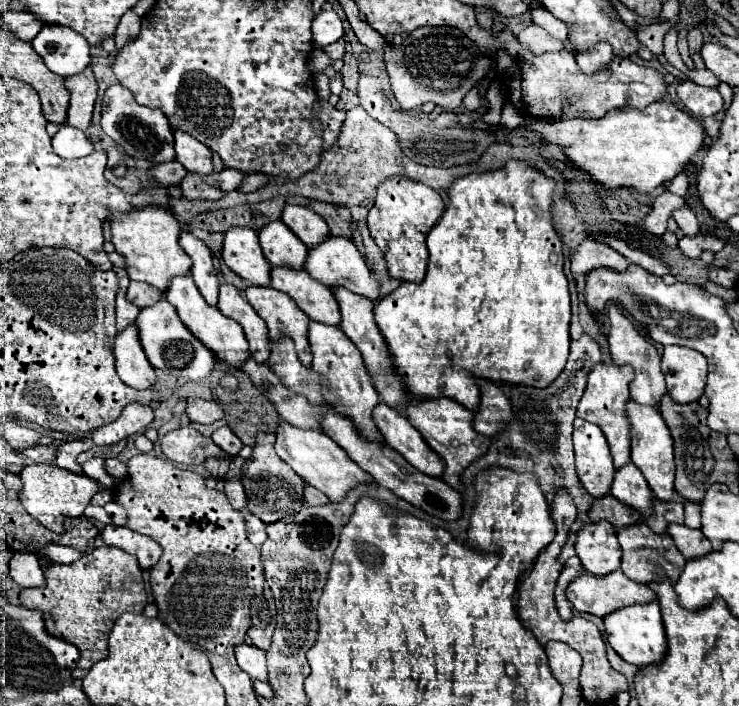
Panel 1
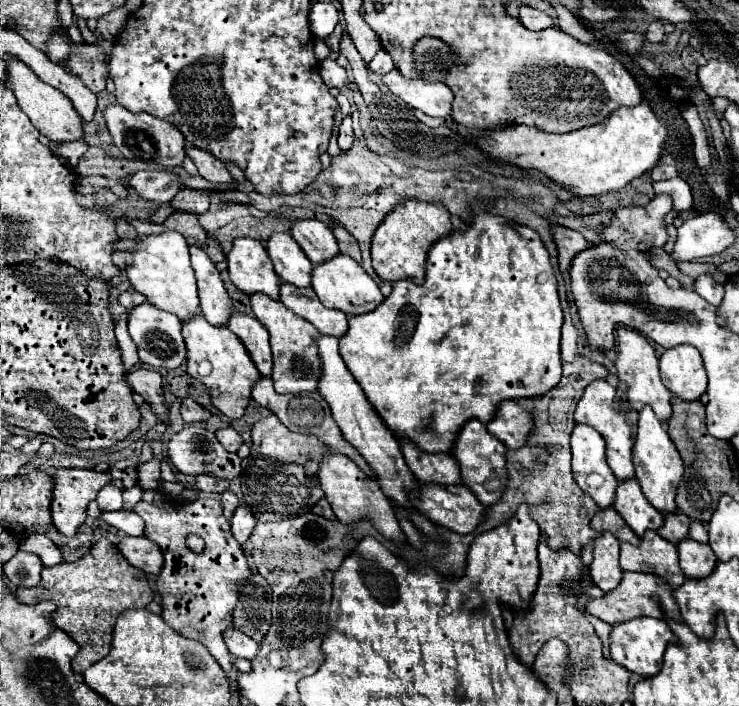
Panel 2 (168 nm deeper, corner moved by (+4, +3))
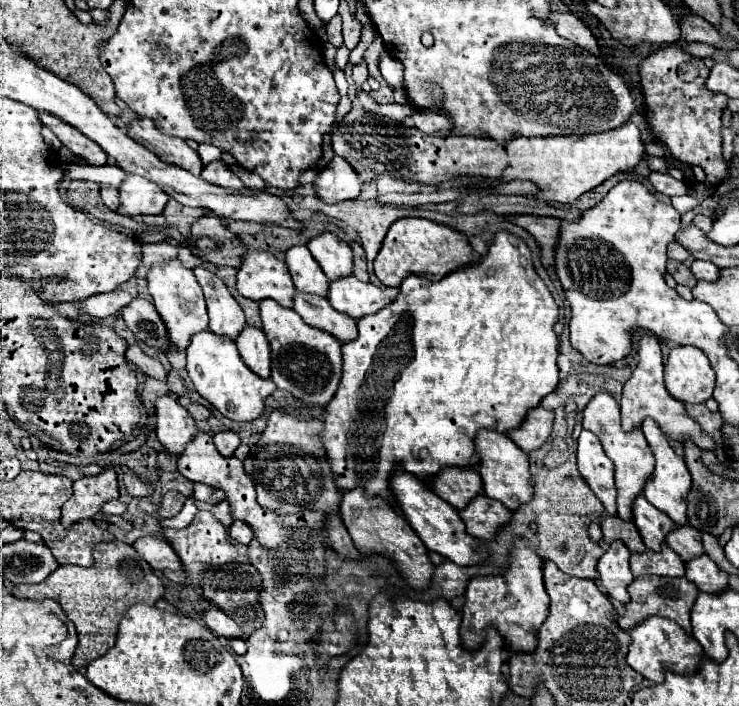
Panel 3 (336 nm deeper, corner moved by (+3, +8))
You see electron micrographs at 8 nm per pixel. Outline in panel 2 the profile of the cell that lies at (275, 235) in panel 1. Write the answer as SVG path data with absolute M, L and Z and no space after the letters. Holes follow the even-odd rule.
M282 232L272 234L270 240L266 242L266 250L282 282L298 288L310 286L312 262L306 258L300 246L296 246L296 240L290 234L282 234Z

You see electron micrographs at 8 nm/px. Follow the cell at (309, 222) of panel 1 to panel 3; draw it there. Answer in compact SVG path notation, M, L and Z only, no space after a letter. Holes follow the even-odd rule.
M325 231L325 233L317 235L317 237L313 237L307 243L307 249L311 251L311 255L321 265L321 269L325 271L325 275L329 279L345 277L345 275L353 273L351 247L345 241L337 239L337 235Z

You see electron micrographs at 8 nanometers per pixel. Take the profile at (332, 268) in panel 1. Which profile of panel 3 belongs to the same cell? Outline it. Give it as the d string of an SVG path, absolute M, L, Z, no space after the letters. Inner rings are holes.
M355 275L339 277L329 281L329 303L341 313L349 313L353 319L359 319L369 313L377 313L391 299L385 297L383 289L373 283L363 283Z

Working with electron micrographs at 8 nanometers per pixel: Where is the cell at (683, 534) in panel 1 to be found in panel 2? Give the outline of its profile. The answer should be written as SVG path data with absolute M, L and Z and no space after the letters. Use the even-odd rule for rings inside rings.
M686 538L678 544L680 568L686 578L702 578L704 574L712 574L712 566L716 566L716 556L708 544L700 544L692 538Z

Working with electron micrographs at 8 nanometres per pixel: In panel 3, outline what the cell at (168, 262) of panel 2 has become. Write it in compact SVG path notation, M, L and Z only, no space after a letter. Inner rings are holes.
M175 257L169 263L153 265L147 271L147 285L149 285L149 293L153 297L153 305L169 329L169 339L171 339L173 347L187 349L191 335L207 329L207 321L209 321L201 285L197 283L193 271L183 267L183 263Z

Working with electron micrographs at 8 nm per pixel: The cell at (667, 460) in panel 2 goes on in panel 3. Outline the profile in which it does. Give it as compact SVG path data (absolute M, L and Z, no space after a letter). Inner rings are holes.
M647 417L643 421L643 433L645 433L645 439L655 455L655 469L653 473L649 475L647 483L645 483L645 489L643 489L643 495L651 501L651 505L655 505L657 509L661 509L663 513L667 513L677 525L683 525L687 523L687 517L685 517L685 497L689 493L689 485L691 485L691 475L685 467L685 461L683 457L679 457L675 453L675 449L671 447L667 435L661 431L661 427L655 423L655 419Z

